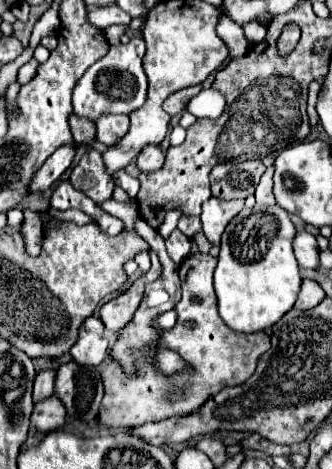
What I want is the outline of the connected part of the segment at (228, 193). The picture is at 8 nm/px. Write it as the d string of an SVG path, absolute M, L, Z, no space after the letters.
M260 160L246 162L224 162L212 168L210 184L212 196L222 200L248 198L254 194L260 176L264 174L264 164Z

